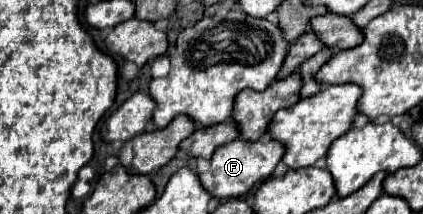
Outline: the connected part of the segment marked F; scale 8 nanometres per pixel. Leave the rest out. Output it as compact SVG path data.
M237 138L225 146L219 146L211 158L211 168L199 176L205 190L211 192L211 196L239 198L247 194L253 188L253 184L265 182L281 162L283 154L285 154L285 146L279 140L261 138L257 142L249 142L249 140Z

